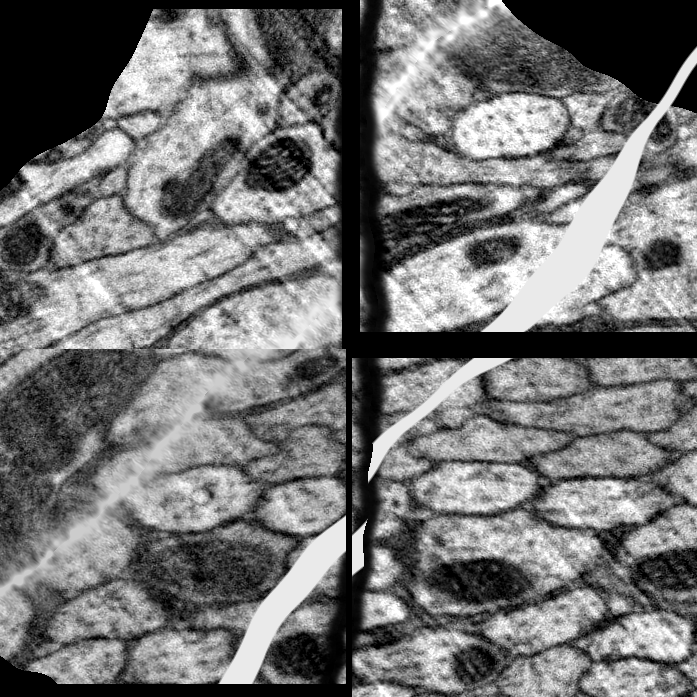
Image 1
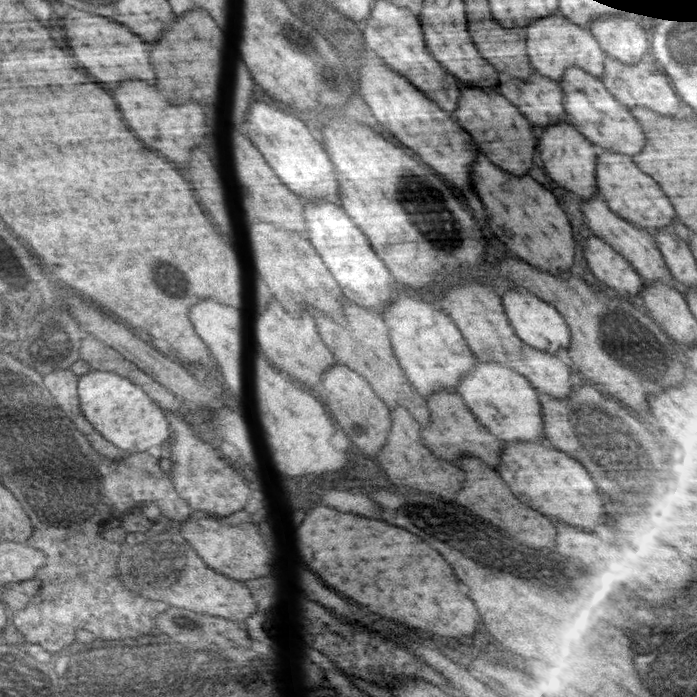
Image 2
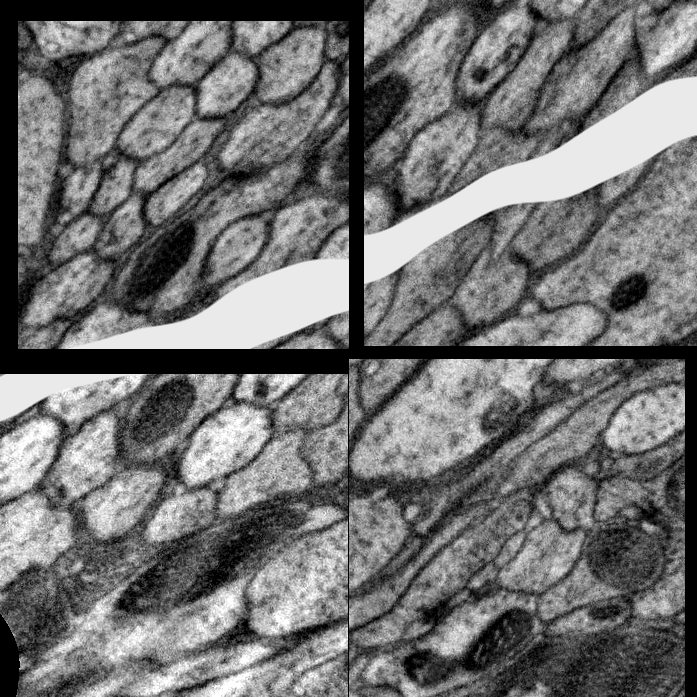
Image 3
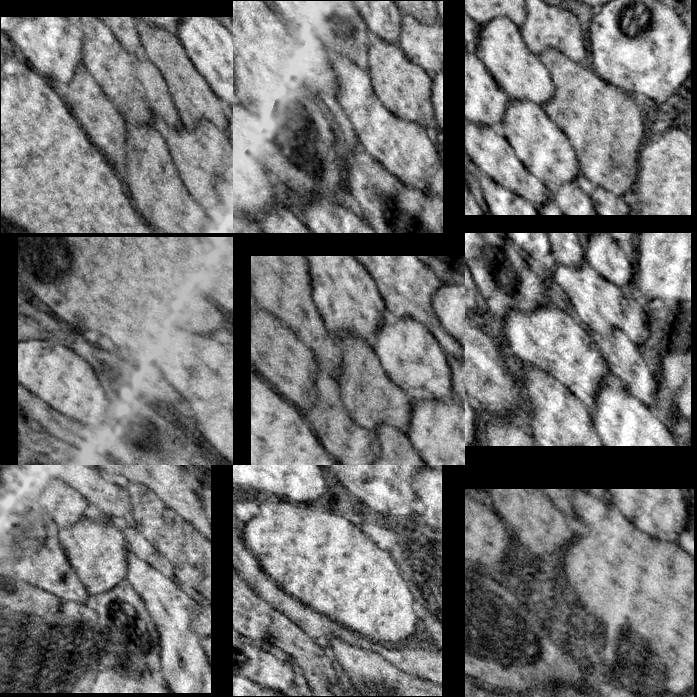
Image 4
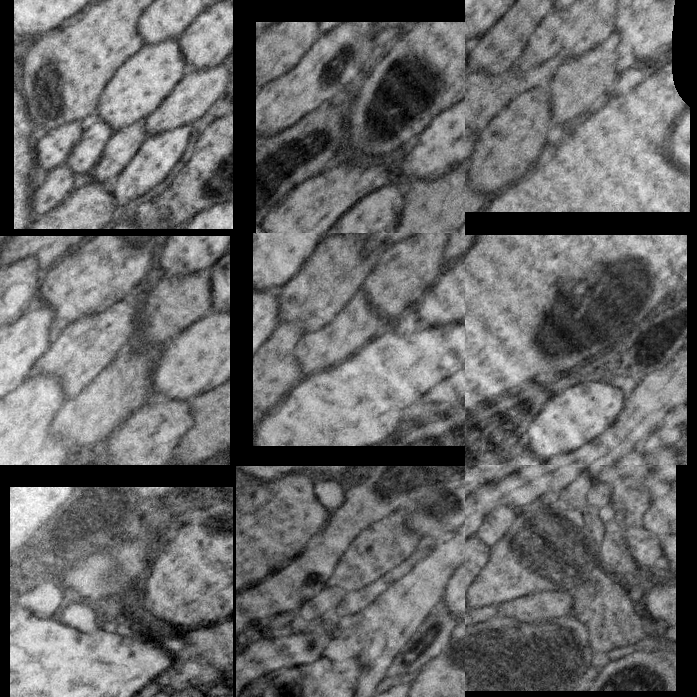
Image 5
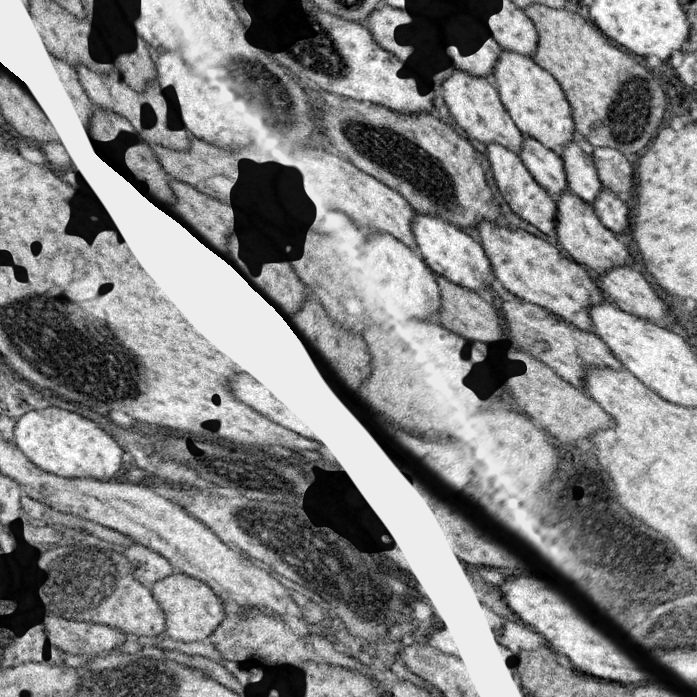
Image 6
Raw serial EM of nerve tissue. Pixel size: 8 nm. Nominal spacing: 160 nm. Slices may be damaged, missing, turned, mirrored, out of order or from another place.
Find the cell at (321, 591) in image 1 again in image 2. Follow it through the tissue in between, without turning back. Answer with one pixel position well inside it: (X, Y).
(475, 307)

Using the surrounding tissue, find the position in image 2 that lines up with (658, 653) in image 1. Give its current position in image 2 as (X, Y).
(432, 65)

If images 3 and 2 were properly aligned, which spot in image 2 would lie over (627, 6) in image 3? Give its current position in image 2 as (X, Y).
(185, 64)

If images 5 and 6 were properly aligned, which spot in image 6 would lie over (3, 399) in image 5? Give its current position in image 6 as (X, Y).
(691, 418)

